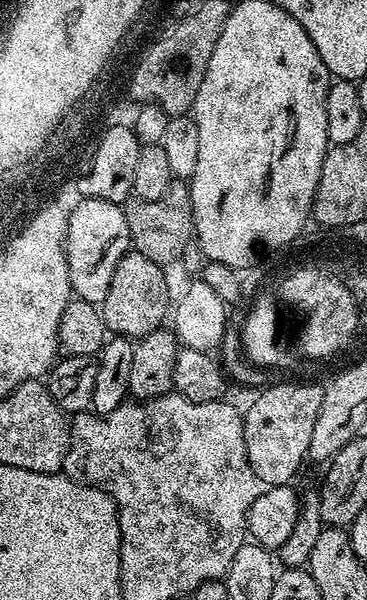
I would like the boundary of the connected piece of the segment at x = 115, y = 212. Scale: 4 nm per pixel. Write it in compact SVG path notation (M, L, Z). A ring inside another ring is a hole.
M85 197L79 201L73 210L67 211L68 227L64 237L66 268L73 295L79 301L99 304L106 300L106 292L110 292L110 280L114 280L114 268L118 268L118 260L129 253L132 245L130 229L127 228L121 203Z

